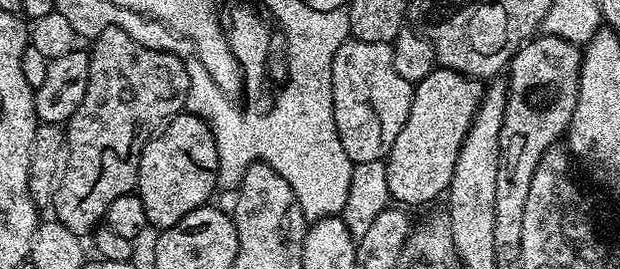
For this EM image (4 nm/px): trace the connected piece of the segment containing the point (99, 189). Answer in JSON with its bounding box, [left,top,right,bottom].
[53,28,189,234]

